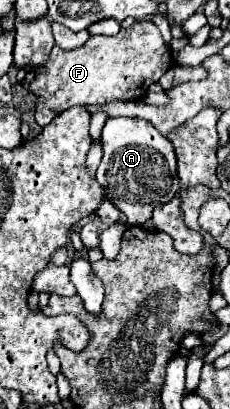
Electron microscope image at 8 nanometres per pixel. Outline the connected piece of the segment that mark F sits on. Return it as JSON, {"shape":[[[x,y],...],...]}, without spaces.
{"shape":[[[151,18],[137,20],[117,36],[89,36],[89,40],[75,50],[61,50],[55,46],[49,62],[35,72],[35,78],[29,84],[29,90],[39,98],[35,120],[39,126],[47,126],[57,114],[71,106],[141,100],[149,86],[157,82],[171,64],[169,46],[163,42],[161,32]]]}

